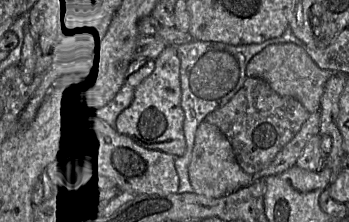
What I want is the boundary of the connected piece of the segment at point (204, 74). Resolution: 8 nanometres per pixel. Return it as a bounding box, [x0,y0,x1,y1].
[175,28,306,194]

